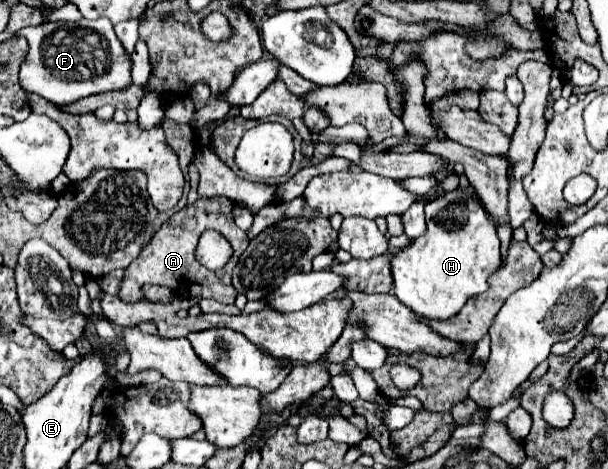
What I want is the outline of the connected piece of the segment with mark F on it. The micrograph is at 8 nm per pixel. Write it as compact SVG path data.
M108 19L76 21L76 23L42 23L20 31L30 51L20 67L20 85L28 93L36 93L54 105L68 105L102 91L124 89L130 79L130 57L124 53L114 27Z

